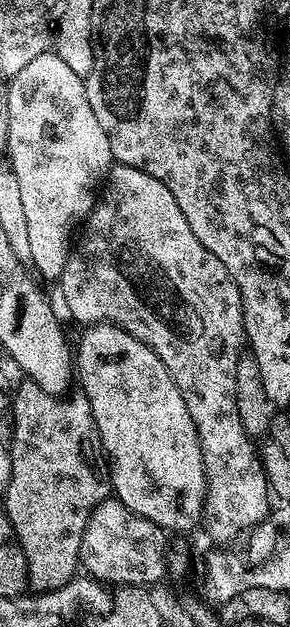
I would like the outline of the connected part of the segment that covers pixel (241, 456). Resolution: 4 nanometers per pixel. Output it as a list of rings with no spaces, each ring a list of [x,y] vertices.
[[[114,163],[111,164],[110,172],[104,178],[104,184],[97,194],[94,206],[90,208],[90,213],[86,216],[86,220],[69,250],[62,268],[61,285],[62,301],[66,304],[67,311],[79,321],[79,326],[89,327],[105,321],[119,325],[124,331],[128,331],[133,337],[143,341],[157,355],[160,363],[164,363],[164,367],[168,367],[168,375],[172,375],[176,387],[180,387],[180,395],[184,395],[184,403],[188,403],[188,415],[192,415],[192,423],[196,427],[200,439],[204,471],[206,472],[204,529],[210,532],[212,540],[218,541],[214,543],[237,542],[243,534],[265,519],[272,508],[272,494],[269,485],[266,484],[266,475],[262,471],[255,446],[254,449],[252,447],[252,438],[245,433],[244,427],[241,426],[240,415],[237,414],[236,409],[234,380],[236,379],[238,360],[244,353],[246,328],[242,318],[240,291],[236,287],[232,275],[228,275],[228,267],[224,267],[224,263],[220,263],[220,259],[216,259],[216,255],[212,251],[208,251],[208,247],[204,247],[204,243],[200,243],[200,239],[196,239],[196,235],[192,235],[192,227],[188,227],[188,219],[184,219],[184,211],[180,211],[180,203],[176,203],[176,199],[172,199],[172,191],[168,191],[168,187],[164,187],[164,183],[160,183],[160,179],[152,179],[152,175],[134,167]]]

